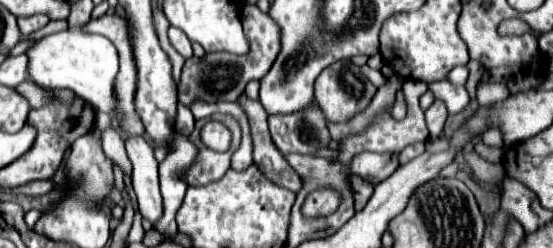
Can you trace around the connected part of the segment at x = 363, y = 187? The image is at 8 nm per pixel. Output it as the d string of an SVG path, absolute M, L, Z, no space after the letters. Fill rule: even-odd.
M358 177L356 181L352 181L352 189L356 189L356 201L354 201L354 207L356 207L356 211L360 211L360 209L368 203L368 199L372 197L374 185L368 183L368 181L364 181L362 177Z

